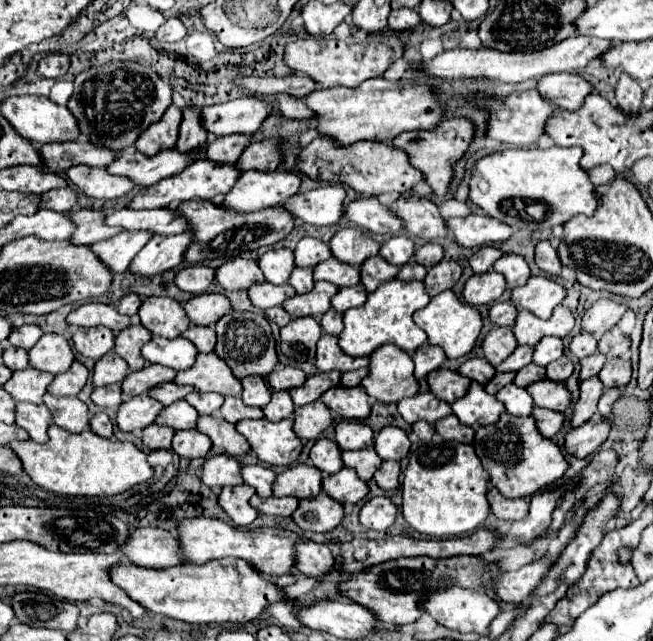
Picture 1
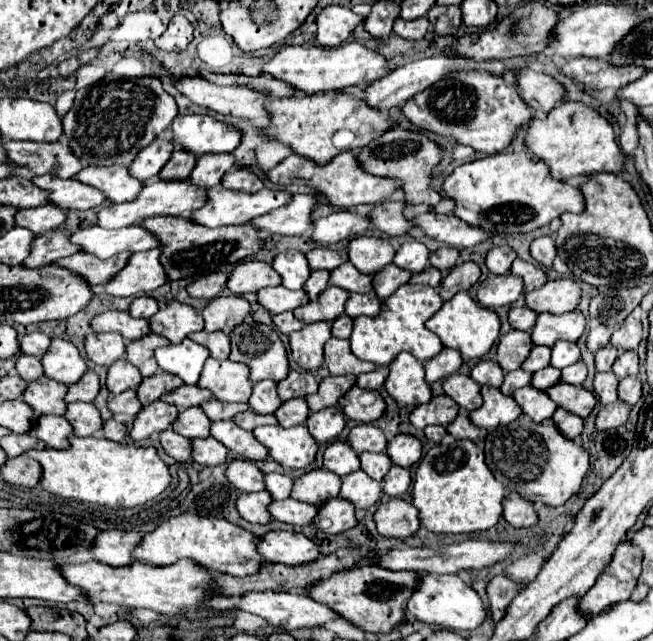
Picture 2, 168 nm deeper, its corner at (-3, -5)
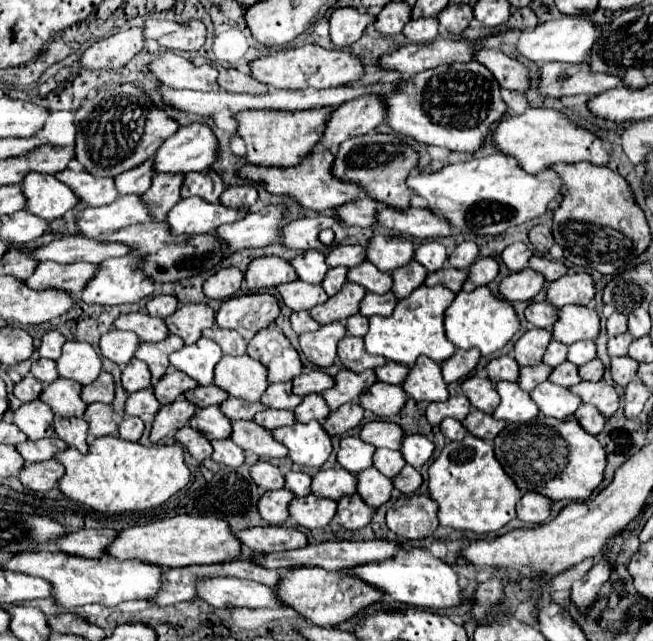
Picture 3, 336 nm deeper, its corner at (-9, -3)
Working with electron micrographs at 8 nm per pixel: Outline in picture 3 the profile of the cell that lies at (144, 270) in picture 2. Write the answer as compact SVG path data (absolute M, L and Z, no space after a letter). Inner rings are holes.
M132 254L122 258L110 258L98 264L96 274L86 282L80 298L86 304L102 304L102 306L118 306L126 302L138 302L154 292L154 284L150 278L146 280L146 274L142 274L142 258L134 258Z

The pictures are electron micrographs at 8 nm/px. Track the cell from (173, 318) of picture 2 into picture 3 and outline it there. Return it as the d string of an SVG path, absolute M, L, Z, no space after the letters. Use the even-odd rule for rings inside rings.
M184 304L166 318L166 326L172 334L180 336L184 344L194 344L206 328L216 324L214 316L216 312L208 304Z

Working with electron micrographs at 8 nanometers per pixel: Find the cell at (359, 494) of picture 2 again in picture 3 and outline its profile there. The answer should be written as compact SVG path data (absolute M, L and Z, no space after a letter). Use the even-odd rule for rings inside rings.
M374 466L358 474L358 494L372 508L380 508L382 504L386 504L390 500L392 488L392 480L380 474Z

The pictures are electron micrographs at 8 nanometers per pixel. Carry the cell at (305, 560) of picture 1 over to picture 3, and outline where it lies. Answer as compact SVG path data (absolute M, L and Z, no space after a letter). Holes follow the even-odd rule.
M266 526L266 528L244 528L236 532L236 538L246 548L252 548L256 552L282 552L282 550L294 550L306 546L306 534L294 530L294 528L278 528L278 526Z

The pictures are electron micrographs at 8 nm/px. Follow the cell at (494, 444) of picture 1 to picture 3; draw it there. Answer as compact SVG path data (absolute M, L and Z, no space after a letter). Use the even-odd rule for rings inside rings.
M538 416L530 422L506 424L494 442L498 462L522 492L540 492L554 502L588 500L604 478L606 452L596 436L588 434L576 418L554 420Z

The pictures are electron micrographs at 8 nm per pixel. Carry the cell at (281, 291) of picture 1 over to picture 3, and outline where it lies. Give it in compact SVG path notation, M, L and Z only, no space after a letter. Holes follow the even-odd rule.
M302 280L280 284L278 292L284 298L284 304L292 310L310 310L328 300L328 294L322 290L320 284L308 284Z

